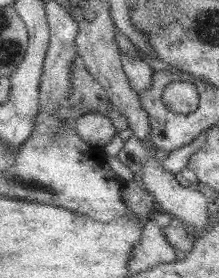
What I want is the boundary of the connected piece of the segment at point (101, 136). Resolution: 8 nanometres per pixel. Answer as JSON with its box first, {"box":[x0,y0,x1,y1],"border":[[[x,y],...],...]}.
{"box":[73,113,117,148],"border":[[[98,113],[82,114],[73,121],[73,128],[86,144],[102,148],[117,134],[107,116]]]}

